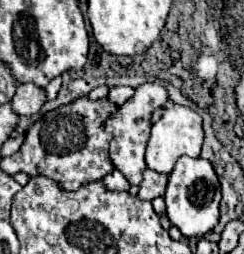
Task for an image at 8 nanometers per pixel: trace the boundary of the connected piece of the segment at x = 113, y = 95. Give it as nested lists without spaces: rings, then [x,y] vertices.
[[[115,86],[115,88],[109,90],[107,100],[113,102],[115,106],[121,106],[125,100],[129,100],[129,98],[133,96],[133,92],[135,92],[135,90],[133,90],[131,86]]]

